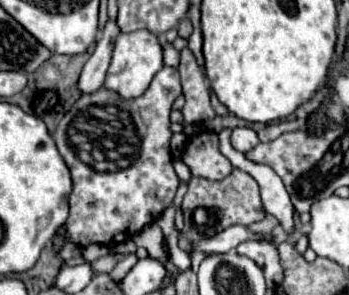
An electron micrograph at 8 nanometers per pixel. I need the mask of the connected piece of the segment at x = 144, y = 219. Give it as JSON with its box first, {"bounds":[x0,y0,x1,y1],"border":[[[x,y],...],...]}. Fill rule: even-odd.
{"bounds":[51,67,179,253],"border":[[[163,67],[141,97],[123,99],[115,91],[101,87],[95,93],[83,95],[61,119],[53,131],[53,139],[71,171],[73,191],[69,195],[71,213],[65,231],[55,235],[51,241],[53,253],[57,253],[65,243],[75,243],[81,249],[93,243],[115,247],[117,243],[129,241],[135,231],[155,223],[173,203],[179,179],[173,171],[169,151],[169,139],[173,135],[169,113],[179,95],[179,71],[173,67]],[[77,135],[83,135],[83,139],[101,147],[109,161],[117,155],[119,169],[115,173],[99,173],[85,165],[77,157],[77,147],[69,141],[69,137]]]}

